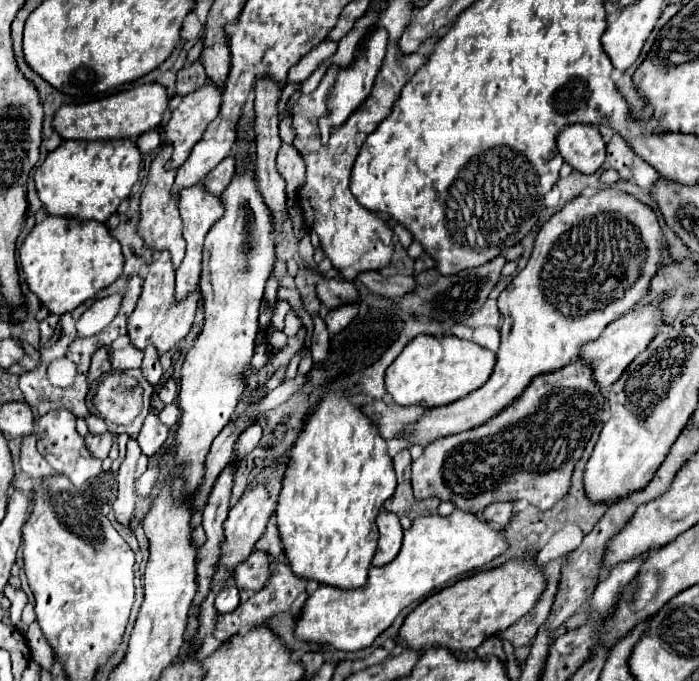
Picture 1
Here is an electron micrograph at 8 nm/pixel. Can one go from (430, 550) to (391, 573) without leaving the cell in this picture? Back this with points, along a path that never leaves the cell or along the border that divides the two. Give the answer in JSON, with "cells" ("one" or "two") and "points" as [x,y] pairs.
{"cells":"one","points":[[423,558]]}

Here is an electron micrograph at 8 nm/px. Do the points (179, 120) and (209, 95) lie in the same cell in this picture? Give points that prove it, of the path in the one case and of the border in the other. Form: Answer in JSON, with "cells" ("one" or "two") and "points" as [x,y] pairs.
{"cells":"one","points":[[183,126]]}

